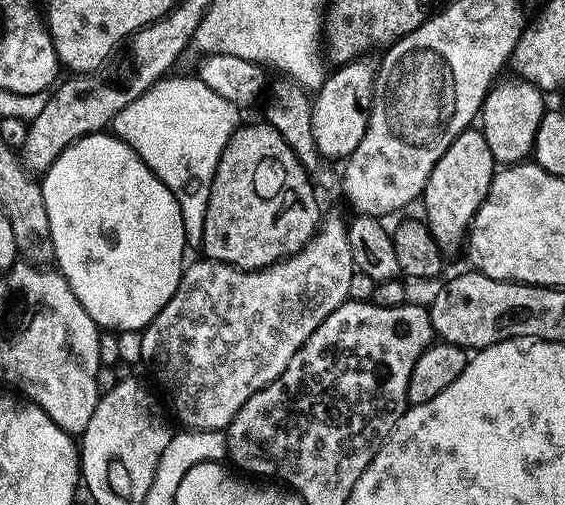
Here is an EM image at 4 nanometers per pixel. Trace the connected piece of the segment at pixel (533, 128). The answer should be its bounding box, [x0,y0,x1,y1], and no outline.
[480,77,548,167]

